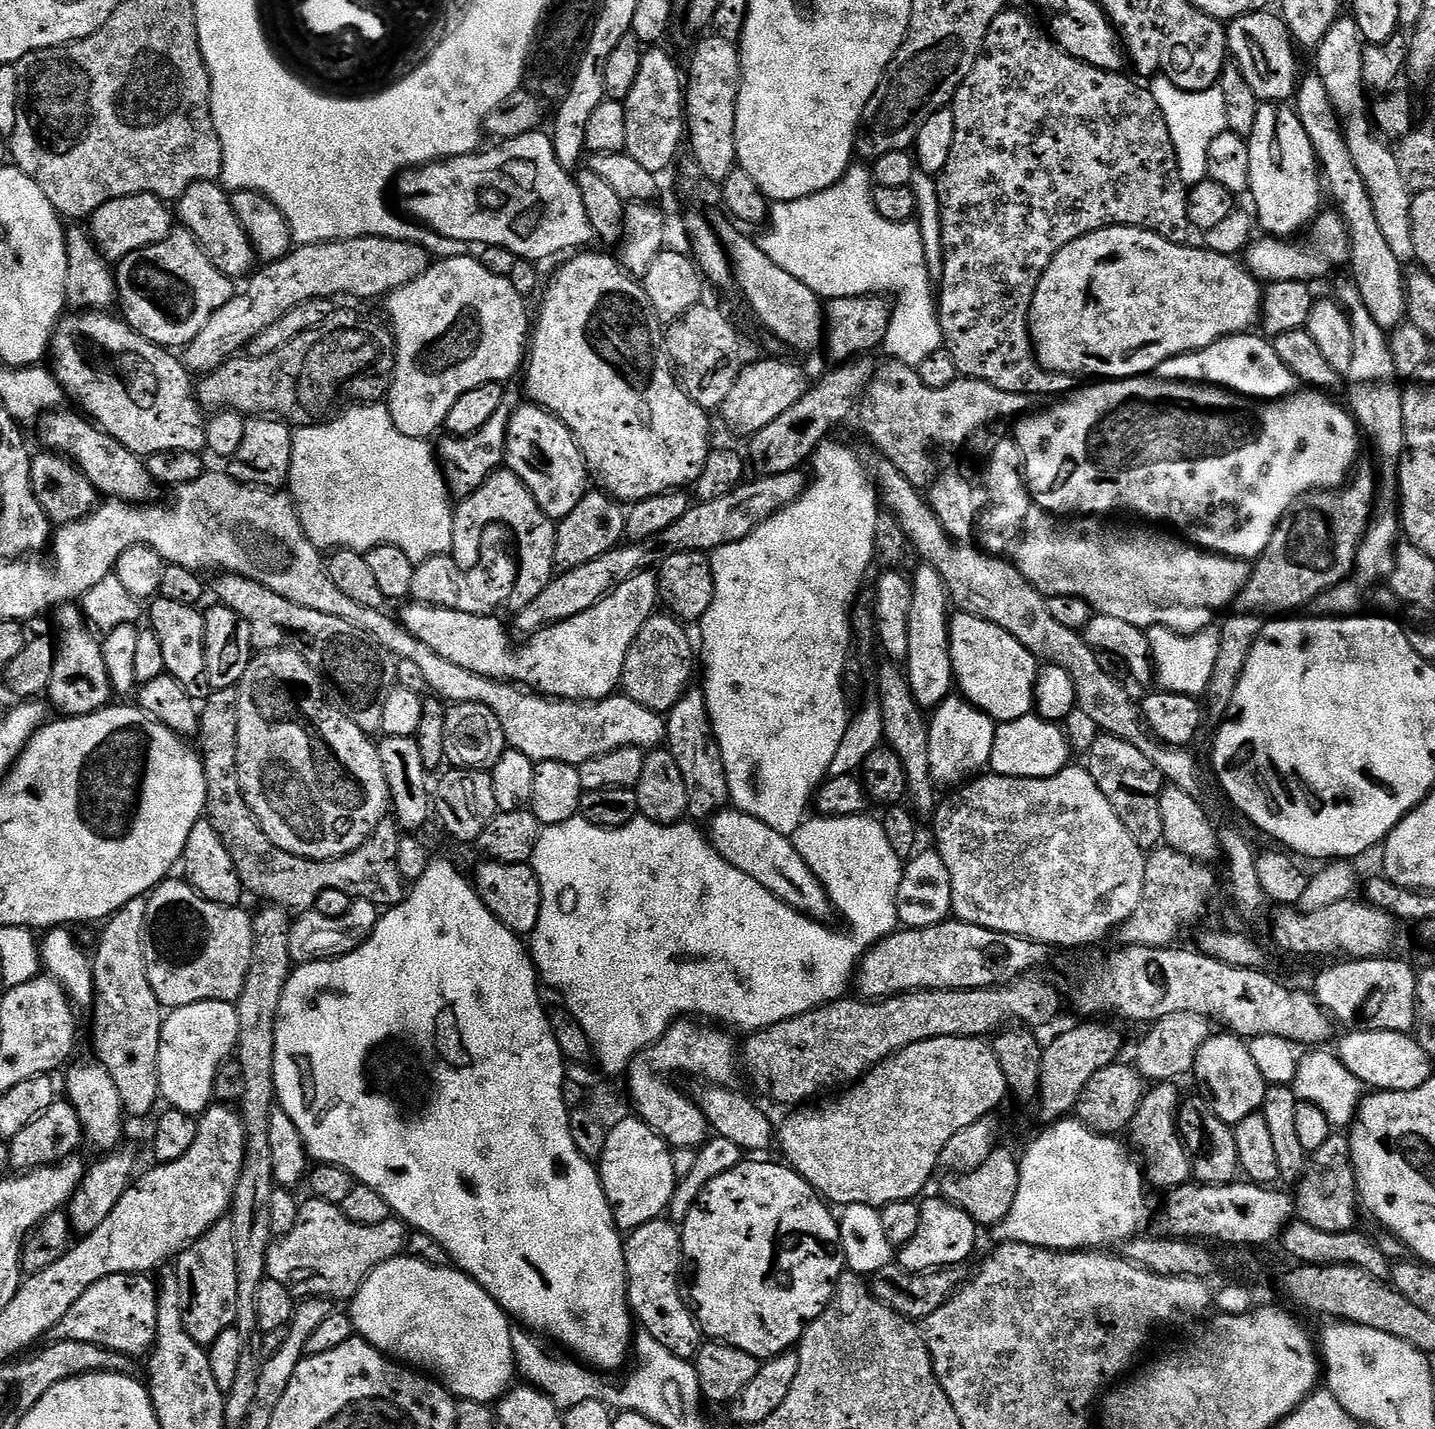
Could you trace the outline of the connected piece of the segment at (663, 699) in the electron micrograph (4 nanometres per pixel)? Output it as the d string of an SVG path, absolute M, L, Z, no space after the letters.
M653 614L642 626L638 638L634 638L634 642L626 654L626 662L620 679L620 688L623 695L627 696L631 703L648 708L651 712L657 714L667 714L684 697L684 693L688 691L693 683L692 648L694 652L694 644L693 641L692 644L688 641L688 632L684 629L687 627L681 621L671 614L660 615Z

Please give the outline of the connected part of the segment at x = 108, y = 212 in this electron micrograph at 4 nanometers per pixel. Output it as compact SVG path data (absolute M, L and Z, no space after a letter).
M143 192L114 198L98 206L98 210L94 210L91 216L87 217L86 231L104 260L118 262L126 258L126 254L134 254L134 250L142 250L165 240L174 231L174 216L165 201L154 194Z

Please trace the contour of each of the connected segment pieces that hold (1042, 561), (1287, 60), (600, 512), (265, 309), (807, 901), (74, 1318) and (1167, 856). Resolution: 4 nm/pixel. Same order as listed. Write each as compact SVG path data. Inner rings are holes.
M1036 515L1027 521L1026 531L1014 554L1016 569L1028 583L1045 597L1076 596L1085 600L1093 613L1118 618L1143 630L1169 628L1179 635L1192 636L1204 628L1211 628L1216 612L1223 613L1231 606L1248 581L1250 568L1245 561L1217 556L1195 546L1187 548L1182 541L1164 532L1107 528L1096 518L1076 518L1071 521L1073 524L1055 524L1051 515Z
M1261 10L1248 12L1244 16L1235 16L1227 25L1228 54L1231 63L1242 74L1250 90L1261 102L1288 102L1297 93L1296 51L1287 25L1275 11Z
M603 490L595 491L586 493L565 514L564 521L559 521L556 524L554 562L557 573L569 572L578 566L586 566L586 562L594 562L594 558L602 558L602 554L617 547L625 539L624 518L626 512L621 501L613 500Z
M363 236L353 240L331 240L328 244L301 244L293 247L281 260L265 263L263 267L261 272L251 273L248 289L241 296L240 293L233 295L232 300L214 313L210 322L206 322L206 326L202 326L198 335L183 349L182 359L189 372L213 372L219 364L247 349L248 343L262 334L266 326L272 326L291 308L308 300L336 296L357 296L360 300L387 297L422 275L430 267L430 254L423 244Z
M739 810L728 811L717 812L707 825L708 832L706 828L707 839L716 853L730 866L742 870L742 874L754 878L758 886L774 894L777 900L789 904L796 912L811 916L817 922L827 921L827 916L834 912L832 902L816 875L806 866L806 862L792 845L791 839L778 830L770 830L766 822L750 814Z
M114 1274L102 1278L102 1282L94 1282L94 1286L90 1286L90 1290L86 1290L86 1294L82 1294L82 1298L78 1298L78 1302L74 1302L74 1306L70 1306L70 1310L66 1310L62 1320L55 1326L55 1335L61 1340L77 1340L78 1342L97 1344L100 1348L121 1352L122 1355L129 1358L140 1355L143 1357L154 1343L158 1307L158 1295L156 1296L156 1290L148 1280L150 1280L149 1277L144 1274L135 1276Z
M1161 846L1144 862L1144 889L1138 910L1115 929L1114 936L1127 947L1170 948L1187 928L1192 928L1208 912L1216 896L1216 876L1207 863Z

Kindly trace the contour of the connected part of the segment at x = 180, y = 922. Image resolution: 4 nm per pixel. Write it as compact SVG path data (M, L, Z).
M165 878L161 884L157 884L152 889L147 897L146 914L148 919L142 937L146 974L161 1009L171 1010L207 1000L235 1002L242 992L254 950L252 916L249 913L244 913L243 907L228 907L204 900L183 879L172 879Z

